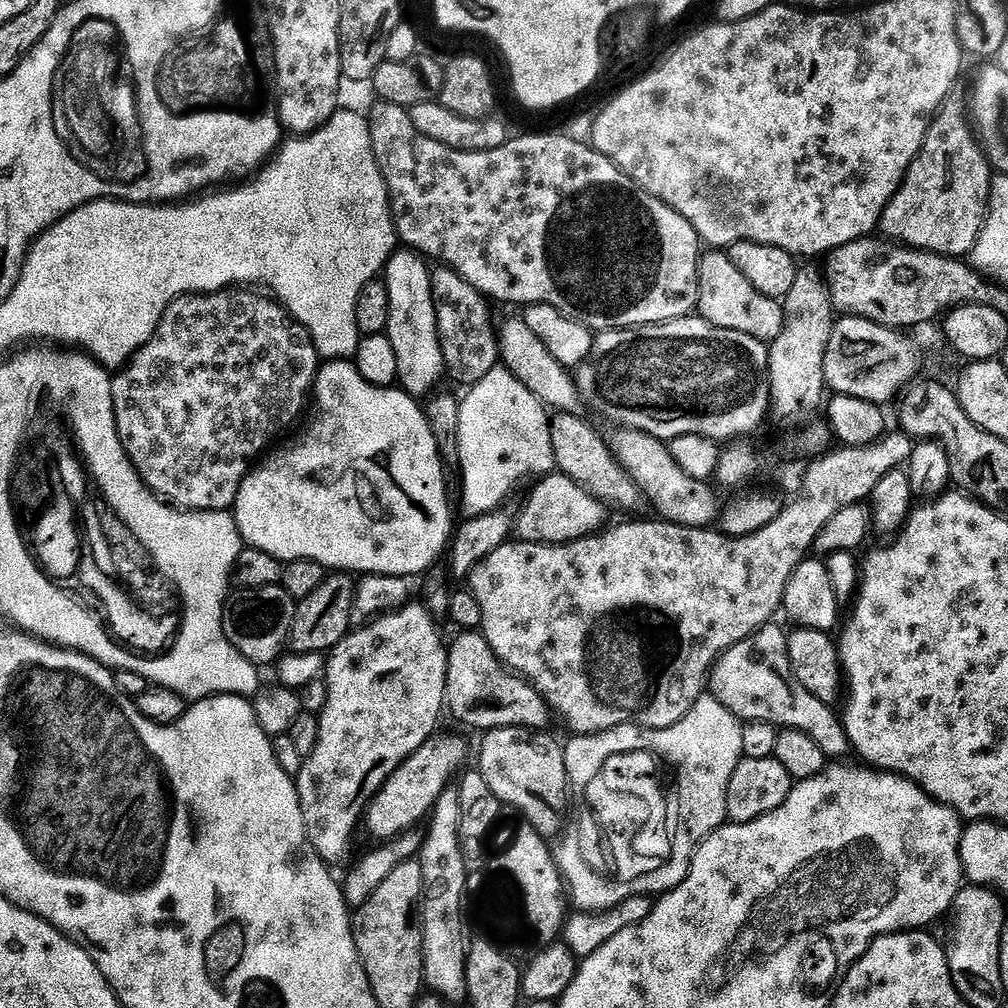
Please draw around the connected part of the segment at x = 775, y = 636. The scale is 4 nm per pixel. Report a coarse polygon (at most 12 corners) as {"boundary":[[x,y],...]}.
{"boundary":[[769,622],[716,659],[710,692],[741,722],[850,745],[843,719],[792,674]]}

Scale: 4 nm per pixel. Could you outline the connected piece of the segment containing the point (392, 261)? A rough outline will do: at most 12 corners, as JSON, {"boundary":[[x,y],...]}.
{"boundary":[[384,265],[386,334],[398,384],[429,393],[446,372],[429,265]]}

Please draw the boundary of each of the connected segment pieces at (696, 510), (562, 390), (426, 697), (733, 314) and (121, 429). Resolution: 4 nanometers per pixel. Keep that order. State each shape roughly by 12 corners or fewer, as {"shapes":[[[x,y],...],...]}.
{"shapes":[[[636,428],[610,436],[616,461],[662,520],[696,524],[710,508],[667,445]],[[523,318],[498,328],[499,363],[549,409],[578,404],[573,375]],[[423,603],[326,660],[318,746],[294,777],[308,840],[340,860],[446,706]],[[727,251],[700,257],[699,315],[771,342],[781,301],[754,290]],[[259,291],[179,296],[113,379],[148,489],[235,509],[322,358]]]}

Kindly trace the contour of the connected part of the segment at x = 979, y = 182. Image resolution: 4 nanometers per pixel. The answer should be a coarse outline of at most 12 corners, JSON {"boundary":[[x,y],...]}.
{"boundary":[[937,115],[878,225],[967,257],[993,169],[967,119]]}

